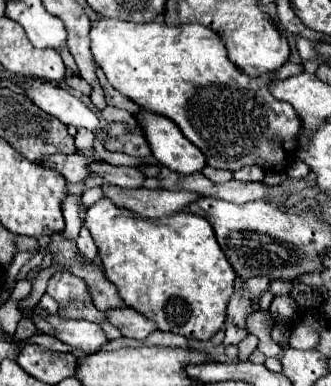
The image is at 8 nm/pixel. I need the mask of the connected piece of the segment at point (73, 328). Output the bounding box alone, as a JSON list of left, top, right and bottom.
[32,309,110,355]

